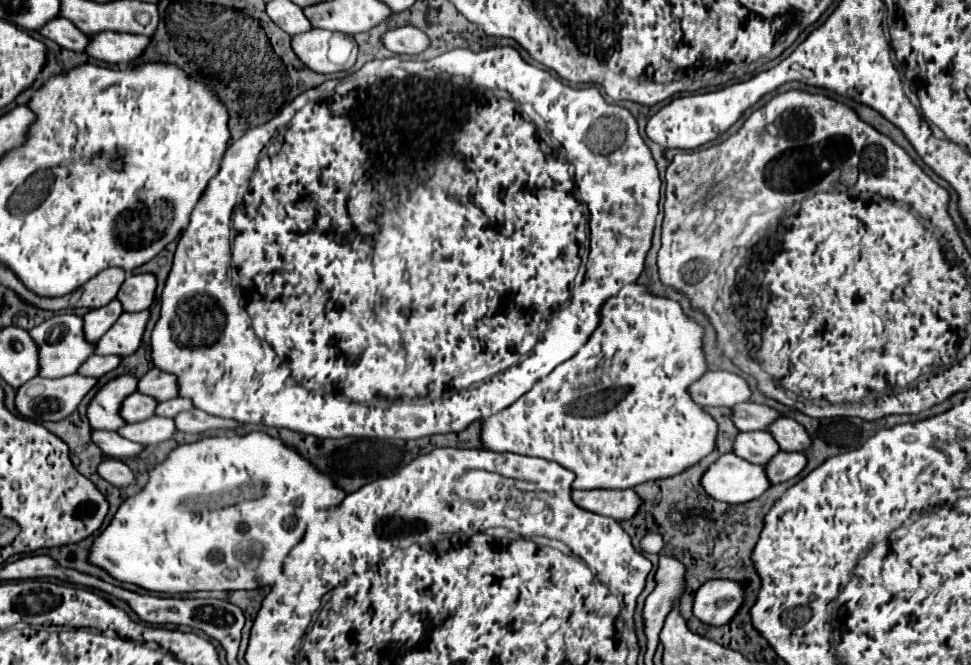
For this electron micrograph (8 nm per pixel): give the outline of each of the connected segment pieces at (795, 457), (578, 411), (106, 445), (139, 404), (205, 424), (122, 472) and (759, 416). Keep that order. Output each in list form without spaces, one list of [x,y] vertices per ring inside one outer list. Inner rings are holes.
[[[780,451],[764,465],[764,471],[770,483],[784,483],[788,479],[794,479],[804,467],[806,467],[806,457],[802,453]]]
[[[636,283],[626,285],[624,289],[620,289],[620,293],[616,297],[610,297],[604,303],[602,321],[600,321],[598,329],[592,333],[592,337],[588,339],[588,343],[582,347],[580,353],[576,353],[566,363],[558,365],[548,377],[544,377],[544,381],[540,381],[528,395],[520,397],[514,405],[510,405],[508,409],[482,421],[482,445],[492,451],[510,451],[510,453],[518,453],[518,455],[556,461],[558,465],[570,469],[576,475],[572,489],[628,489],[628,487],[636,487],[644,481],[672,477],[676,473],[682,473],[682,469],[694,465],[696,461],[700,461],[702,457],[706,457],[714,449],[716,431],[718,431],[716,421],[712,421],[712,417],[708,417],[702,411],[702,407],[698,407],[692,401],[692,397],[688,395],[688,385],[692,385],[708,369],[704,353],[702,353],[702,333],[704,333],[702,327],[696,325],[692,319],[688,319],[682,313],[682,307],[678,303],[674,303],[670,299],[654,297],[642,285],[636,285]]]
[[[94,429],[90,433],[90,441],[98,445],[102,453],[108,457],[134,457],[136,453],[140,453],[140,449],[144,449],[142,445],[120,437],[116,431],[100,431],[100,429],[96,431]]]
[[[132,393],[126,397],[126,401],[120,405],[120,417],[126,423],[138,423],[144,421],[148,417],[154,415],[156,409],[156,401],[152,401],[152,397],[142,395],[142,393]]]
[[[198,409],[178,413],[174,417],[174,423],[176,423],[176,431],[182,431],[182,433],[204,433],[206,429],[216,429],[216,427],[234,429],[238,425],[236,421],[212,417],[212,415],[204,413],[204,411],[198,411]]]
[[[104,459],[98,465],[96,471],[98,471],[98,475],[104,481],[108,481],[108,483],[112,483],[116,487],[126,487],[126,485],[130,485],[134,481],[132,471],[122,461],[118,461],[118,459]]]
[[[740,403],[732,407],[730,419],[736,425],[738,431],[758,431],[764,429],[766,425],[772,423],[772,419],[780,417],[774,409],[766,407],[766,405],[758,405],[758,403]]]

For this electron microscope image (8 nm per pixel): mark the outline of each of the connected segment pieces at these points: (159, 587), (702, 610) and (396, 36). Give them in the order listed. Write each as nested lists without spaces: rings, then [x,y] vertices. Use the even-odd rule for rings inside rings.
[[[248,433],[248,435],[216,435],[216,437],[204,437],[194,443],[184,443],[172,449],[170,457],[166,461],[158,463],[154,469],[148,471],[148,483],[132,497],[124,499],[120,509],[116,511],[116,519],[110,521],[110,525],[94,539],[90,547],[88,561],[100,569],[104,569],[108,575],[112,575],[116,581],[126,581],[136,587],[142,587],[146,591],[154,593],[168,593],[168,595],[182,595],[192,591],[221,591],[230,593],[238,589],[258,589],[266,585],[274,585],[282,577],[284,561],[294,545],[298,545],[306,533],[308,515],[318,509],[332,509],[340,501],[344,501],[346,493],[332,481],[332,477],[320,473],[314,465],[310,465],[298,451],[288,447],[276,437],[270,437],[268,433]],[[248,485],[264,485],[264,493],[236,493],[236,489],[248,489]]]
[[[712,579],[700,585],[694,593],[692,613],[706,625],[726,625],[744,599],[744,583]]]
[[[412,25],[396,27],[396,29],[382,33],[380,41],[388,51],[396,55],[416,55],[428,47],[428,37]]]

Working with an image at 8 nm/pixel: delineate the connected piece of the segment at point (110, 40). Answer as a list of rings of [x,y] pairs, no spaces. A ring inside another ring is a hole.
[[[100,31],[88,35],[86,53],[104,63],[130,63],[146,49],[148,39],[144,35]]]

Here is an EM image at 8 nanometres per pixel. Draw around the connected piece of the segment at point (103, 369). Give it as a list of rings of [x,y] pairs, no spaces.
[[[92,355],[92,357],[88,357],[88,361],[84,361],[84,365],[80,365],[78,373],[98,379],[98,377],[106,375],[108,371],[112,371],[118,363],[120,363],[120,357],[116,357],[116,355],[106,355],[106,357]]]

